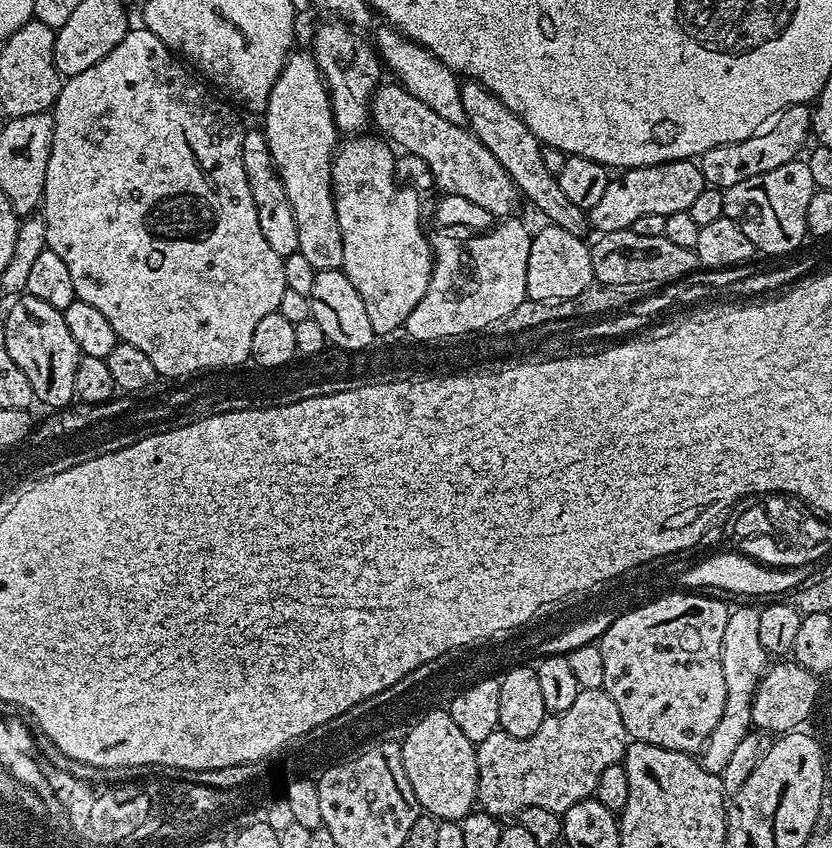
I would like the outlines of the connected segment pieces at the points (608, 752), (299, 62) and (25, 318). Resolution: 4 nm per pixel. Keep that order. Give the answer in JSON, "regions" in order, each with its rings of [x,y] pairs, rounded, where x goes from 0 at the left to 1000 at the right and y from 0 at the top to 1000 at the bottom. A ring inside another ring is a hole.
{"regions":[[[[703,811],[695,823],[690,823],[685,837],[655,843],[651,856],[647,856],[642,866],[632,870],[618,870],[597,861],[589,866],[589,870],[572,879],[572,948],[594,963],[602,961],[601,953],[624,955],[638,948],[651,950],[651,955],[677,959],[715,935],[719,913],[724,913],[728,903],[749,897],[756,873],[756,866],[748,856],[748,842],[743,842],[743,833],[738,833],[733,818],[725,811]]],[[[352,60],[341,72],[341,80],[325,106],[315,140],[325,186],[339,219],[350,224],[346,232],[349,248],[353,248],[353,267],[358,267],[359,297],[383,320],[407,317],[413,310],[411,271],[406,271],[406,255],[398,225],[394,225],[399,221],[399,182],[406,170],[406,157],[394,104],[374,60]]],[[[24,347],[10,363],[10,374],[2,382],[7,394],[7,413],[12,413],[12,422],[31,441],[38,456],[38,466],[44,473],[59,476],[59,482],[81,481],[89,472],[89,436],[94,436],[94,427],[99,419],[96,410],[84,399],[84,389],[79,389],[77,369],[73,364],[60,361],[60,356],[50,356],[50,351],[41,351]]]]}

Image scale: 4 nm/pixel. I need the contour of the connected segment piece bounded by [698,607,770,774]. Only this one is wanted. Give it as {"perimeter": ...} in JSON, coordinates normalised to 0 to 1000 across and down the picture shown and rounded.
{"perimeter":[[[881,716],[875,723],[873,748],[868,748],[868,800],[873,800],[873,833],[868,833],[868,847],[863,856],[851,867],[839,895],[845,906],[865,912],[873,908],[873,899],[882,890],[882,883],[892,876],[899,863],[905,862],[904,827],[909,823],[909,810],[925,787],[925,770],[918,765],[911,754],[912,721],[904,717]]]}

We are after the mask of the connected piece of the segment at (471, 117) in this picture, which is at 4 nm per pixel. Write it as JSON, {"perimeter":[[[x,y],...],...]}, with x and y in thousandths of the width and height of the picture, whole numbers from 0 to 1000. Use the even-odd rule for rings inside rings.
{"perimeter":[[[559,93],[554,98],[553,116],[555,118],[555,130],[558,131],[561,150],[565,152],[567,159],[577,164],[579,172],[584,172],[584,177],[589,177],[589,182],[594,182],[594,186],[599,186],[603,200],[608,200],[608,205],[615,211],[615,216],[620,218],[621,228],[626,232],[631,231],[655,255],[653,258],[657,263],[671,267],[691,278],[701,279],[703,277],[702,272],[708,272],[709,269],[703,246],[690,243],[690,238],[685,238],[685,233],[680,233],[680,229],[675,229],[671,215],[662,206],[649,208],[649,193],[653,191],[649,179],[651,171],[644,164],[644,159],[630,147],[629,142],[624,137],[619,137],[591,108],[581,104],[572,94]]]}

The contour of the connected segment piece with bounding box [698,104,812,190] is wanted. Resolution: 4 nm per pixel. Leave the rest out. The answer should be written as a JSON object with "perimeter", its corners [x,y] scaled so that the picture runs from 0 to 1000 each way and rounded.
{"perimeter":[[[953,123],[936,133],[925,149],[910,154],[909,159],[892,167],[858,172],[843,182],[839,192],[846,206],[847,218],[869,224],[899,210],[915,208],[925,200],[935,200],[935,196],[945,196],[945,191],[958,188],[968,178],[966,169],[970,167],[971,160],[974,165],[975,152],[976,131],[972,124]]]}

